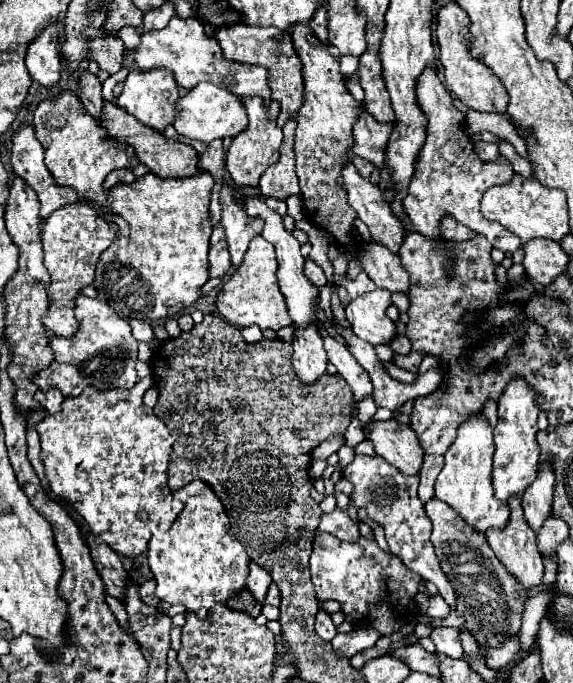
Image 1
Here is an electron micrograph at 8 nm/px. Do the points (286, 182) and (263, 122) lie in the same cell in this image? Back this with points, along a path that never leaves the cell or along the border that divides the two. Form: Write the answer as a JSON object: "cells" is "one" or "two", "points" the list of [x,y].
{"cells":"two","points":[[259,188],[261,176],[273,164],[278,162],[280,156],[279,148],[284,136],[281,128]]}

